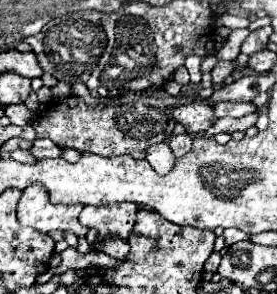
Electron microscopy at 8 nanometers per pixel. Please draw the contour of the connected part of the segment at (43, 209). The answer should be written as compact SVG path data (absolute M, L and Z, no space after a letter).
M35 183L27 187L19 199L17 219L25 227L35 227L41 233L49 231L73 231L77 237L87 235L87 227L79 223L79 213L83 205L57 205L49 201L47 191Z

